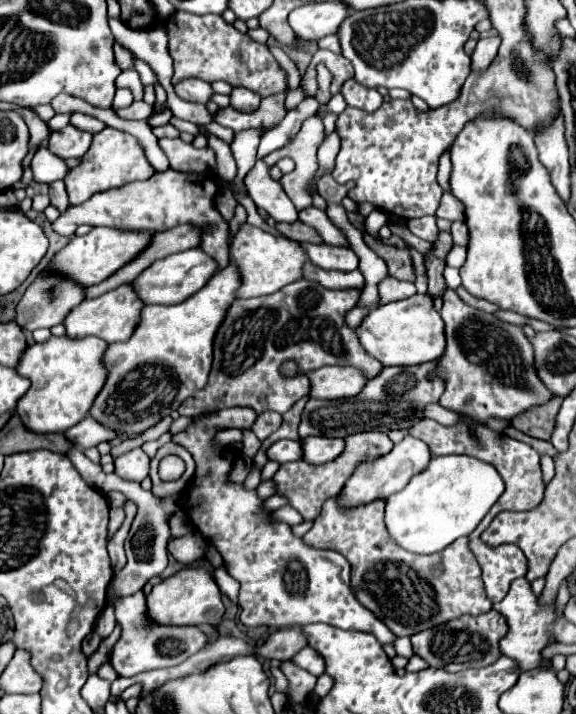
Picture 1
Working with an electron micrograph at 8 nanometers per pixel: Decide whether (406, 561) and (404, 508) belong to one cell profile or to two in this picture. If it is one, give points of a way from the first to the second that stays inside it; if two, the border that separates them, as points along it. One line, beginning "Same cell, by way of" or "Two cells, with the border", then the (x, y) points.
Two cells, with the border (387, 499), (385, 523), (388, 532), (408, 552), (421, 555), (435, 554), (449, 547), (458, 538), (469, 537)

